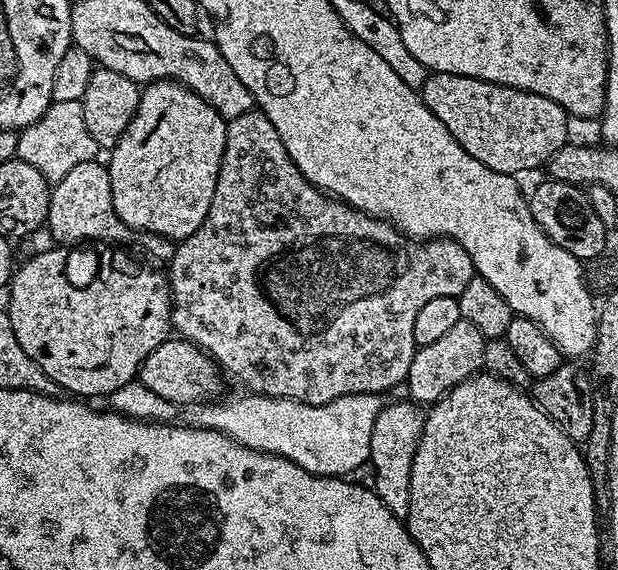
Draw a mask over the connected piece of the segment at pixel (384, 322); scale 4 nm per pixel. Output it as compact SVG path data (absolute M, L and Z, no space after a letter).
M253 110L238 114L238 118L228 121L214 202L210 202L210 210L202 226L176 244L176 253L167 265L166 275L172 288L172 327L175 335L197 344L227 379L229 376L234 383L241 384L244 387L241 389L248 394L297 400L303 404L325 404L350 394L388 394L391 388L399 384L401 387L407 381L410 362L414 362L418 347L414 338L414 318L418 318L418 310L422 310L422 306L426 306L426 302L431 302L433 298L460 297L462 290L466 290L467 284L476 275L476 267L472 264L470 254L466 254L458 242L447 238L423 242L409 238L387 220L376 220L316 189L300 173L298 166L294 166L290 154L286 154L282 138L278 138L278 130L274 130L270 118L266 118L259 110Z

